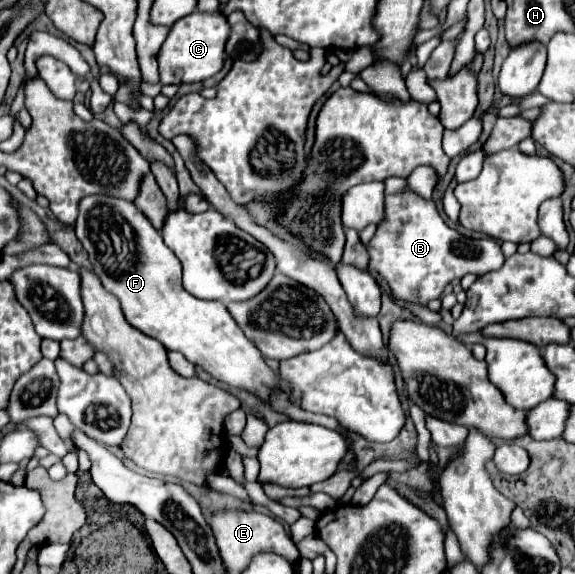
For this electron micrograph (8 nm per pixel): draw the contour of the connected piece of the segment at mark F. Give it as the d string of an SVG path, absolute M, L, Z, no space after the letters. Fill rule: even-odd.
M109 194L83 198L79 202L75 232L103 288L119 298L131 326L153 336L167 350L181 352L189 362L207 370L217 380L249 390L269 402L271 388L277 388L279 376L271 372L253 342L239 330L223 302L199 300L181 286L177 256L133 202L111 198Z

